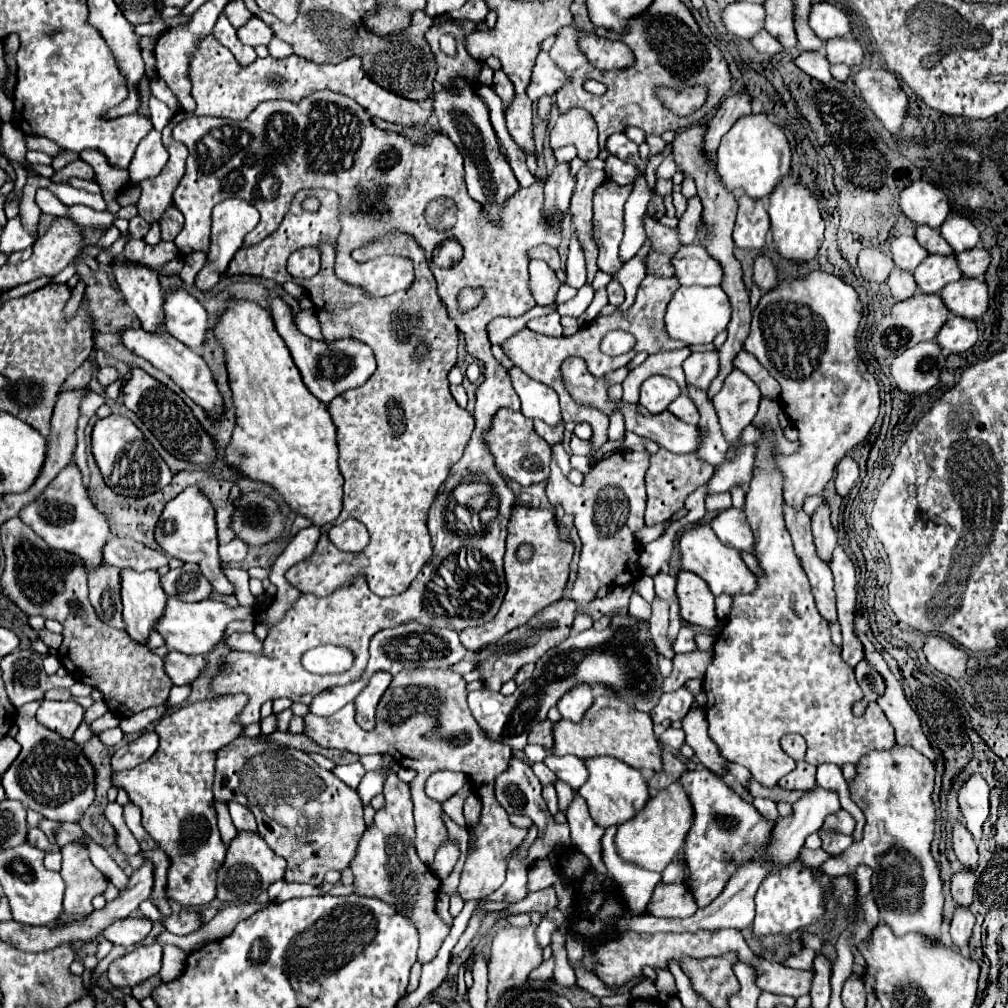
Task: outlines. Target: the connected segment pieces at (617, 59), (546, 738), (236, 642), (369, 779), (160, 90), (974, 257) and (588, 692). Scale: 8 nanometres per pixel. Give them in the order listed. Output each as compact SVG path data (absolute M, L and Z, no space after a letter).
M582 35L580 49L598 69L622 69L632 63L632 51L622 41L600 39L596 35Z
M550 719L542 721L540 725L534 725L528 735L528 743L538 743L538 745L544 745L546 749L552 749L552 745L554 745L552 727L554 727L554 723Z
M232 633L228 637L228 645L236 651L250 651L262 653L262 641L254 633Z
M376 771L376 773L366 773L364 775L364 779L362 779L362 783L358 785L358 795L360 795L360 799L362 799L362 805L366 807L366 805L370 805L370 801L376 797L376 795L380 795L382 793L382 785L384 785L384 771L380 773L380 771Z
M152 79L152 81L150 81L150 93L152 93L156 99L164 101L174 113L178 111L178 99L176 99L176 95L168 89L168 85L164 85L164 81Z
M974 247L970 251L964 251L964 253L958 253L956 255L958 263L960 263L960 269L966 277L984 277L988 265L990 265L990 253L988 249L984 247Z
M578 685L560 699L558 711L562 713L564 719L568 719L572 723L578 723L578 721L582 721L584 713L590 709L592 703L594 703L592 689L588 685Z

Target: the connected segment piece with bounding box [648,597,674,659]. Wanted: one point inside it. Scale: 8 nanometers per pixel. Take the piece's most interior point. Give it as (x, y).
(658, 622)

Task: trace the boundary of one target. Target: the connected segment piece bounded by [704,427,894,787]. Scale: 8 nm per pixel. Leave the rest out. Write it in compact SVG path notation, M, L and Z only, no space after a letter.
M758 427L762 437L760 441L756 443L756 477L752 477L752 485L748 485L748 491L746 491L746 515L748 515L748 521L752 525L752 531L756 535L756 559L758 563L762 565L762 569L766 571L764 577L758 577L758 589L754 593L748 593L748 595L736 595L734 597L734 607L732 607L732 613L728 617L728 621L724 623L720 635L716 637L716 643L714 643L714 661L712 665L708 667L706 671L706 677L704 677L704 691L706 691L706 697L708 697L708 703L706 703L706 717L708 717L708 723L710 723L710 739L716 743L720 755L732 763L738 763L738 765L744 765L752 777L756 777L758 783L766 785L766 787L774 787L784 775L790 773L790 769L794 769L794 763L790 761L790 755L784 753L784 749L780 747L780 739L786 735L786 733L798 733L806 739L806 745L808 745L808 751L806 751L806 757L804 761L806 763L812 763L812 765L820 765L824 761L830 761L830 763L836 763L836 765L844 765L844 763L858 763L858 759L868 753L870 749L890 749L894 745L894 729L892 725L888 723L888 719L884 717L884 711L878 707L878 703L868 703L868 709L862 717L854 717L852 713L852 703L862 699L862 689L858 687L856 679L854 679L854 669L850 665L846 665L840 657L840 649L832 643L830 639L830 627L828 623L824 621L824 617L820 617L818 609L816 609L816 603L814 603L814 597L812 597L812 589L808 585L808 577L804 573L804 569L800 567L800 561L794 553L794 547L792 547L792 539L790 539L790 533L786 529L786 523L784 523L784 477L780 477L780 469L776 469L776 443L774 443L774 433L770 429L764 429L764 427Z

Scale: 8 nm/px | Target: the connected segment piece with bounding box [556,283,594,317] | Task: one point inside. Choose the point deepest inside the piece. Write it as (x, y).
(575, 307)

